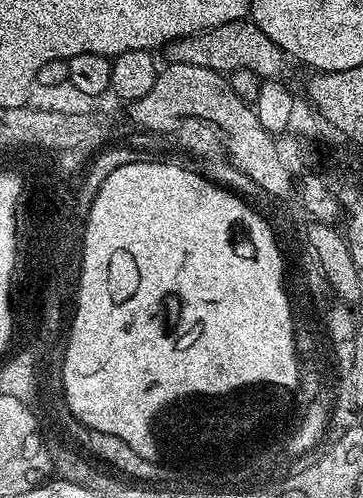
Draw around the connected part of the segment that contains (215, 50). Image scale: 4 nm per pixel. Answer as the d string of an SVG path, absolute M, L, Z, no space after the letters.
M246 18L235 22L223 23L222 26L211 27L193 36L173 40L163 50L165 62L169 64L203 66L222 74L230 74L239 69L249 69L262 80L280 79L287 70L289 58L259 26Z

